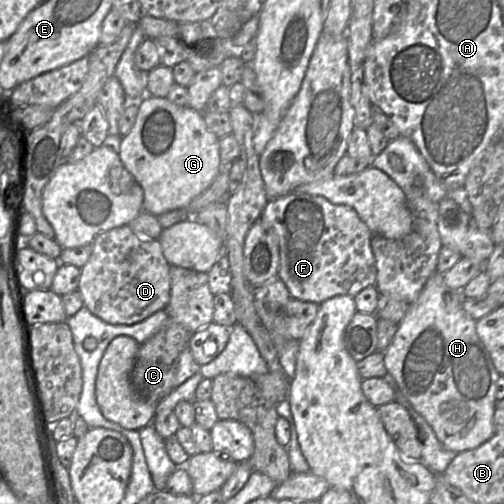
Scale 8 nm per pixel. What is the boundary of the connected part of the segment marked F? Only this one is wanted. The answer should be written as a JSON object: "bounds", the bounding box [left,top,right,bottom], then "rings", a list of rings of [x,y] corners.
{"bounds":[259,193,377,305],"rings":[[[289,193],[269,200],[259,220],[269,223],[278,237],[278,277],[284,282],[292,298],[320,305],[338,295],[354,297],[366,287],[375,285],[377,270],[371,249],[373,234],[353,208],[334,204],[321,195]]]}

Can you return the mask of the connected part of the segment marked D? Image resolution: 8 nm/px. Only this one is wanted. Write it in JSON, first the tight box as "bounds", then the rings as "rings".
{"bounds":[78,226,170,325],"rings":[[[128,226],[115,227],[100,233],[92,242],[93,251],[81,268],[78,291],[95,316],[113,325],[139,323],[159,310],[165,310],[170,300],[170,264],[166,261],[159,240],[137,236]]]}

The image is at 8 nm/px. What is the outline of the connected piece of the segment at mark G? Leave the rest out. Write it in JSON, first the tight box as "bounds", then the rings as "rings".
{"bounds":[118,95,221,216],"rings":[[[145,95],[141,100],[139,100],[139,111],[136,116],[135,123],[130,132],[121,138],[118,144],[118,154],[124,166],[134,175],[144,191],[143,210],[154,216],[159,216],[171,210],[186,209],[194,198],[201,195],[210,186],[221,170],[219,141],[220,139],[214,133],[208,130],[203,113],[198,112],[188,106],[176,105],[169,101],[166,97],[163,98]]]}

